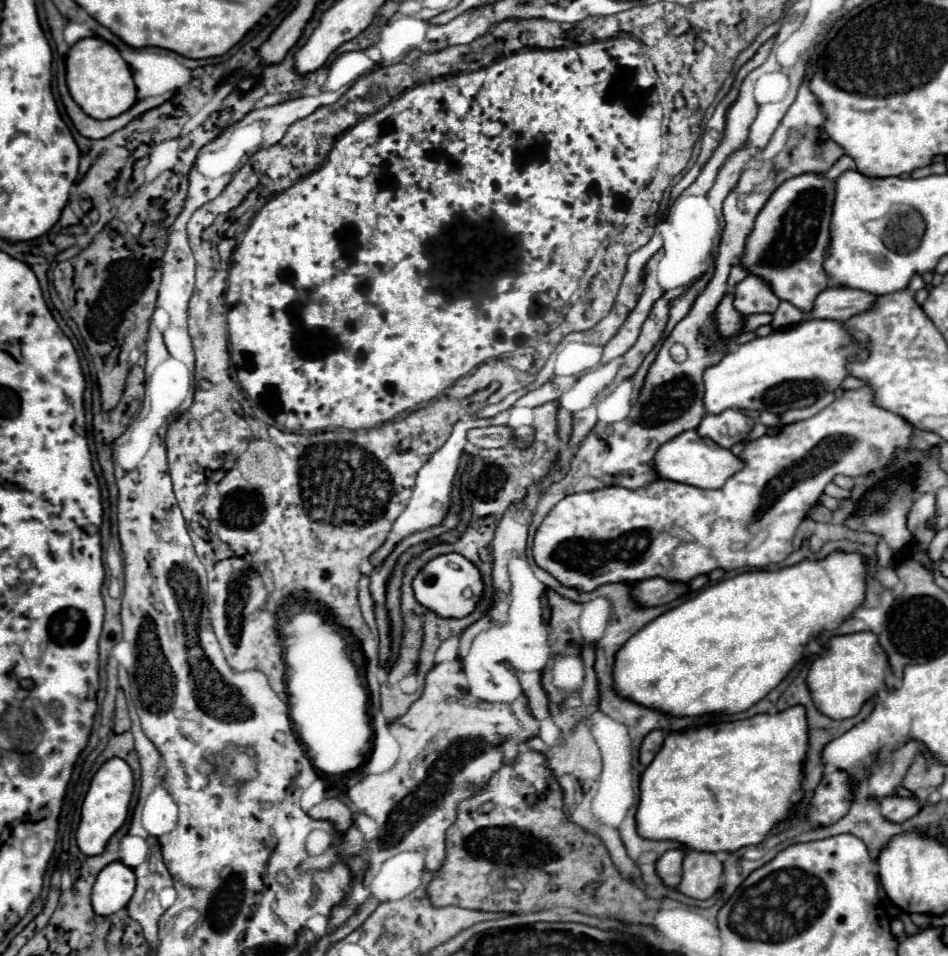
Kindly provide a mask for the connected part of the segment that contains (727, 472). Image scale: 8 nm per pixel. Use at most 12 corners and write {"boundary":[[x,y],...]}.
{"boundary":[[697,431],[655,455],[661,479],[721,489],[741,459]]}

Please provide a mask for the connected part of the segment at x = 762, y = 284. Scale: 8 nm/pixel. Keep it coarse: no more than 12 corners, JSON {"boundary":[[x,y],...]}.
{"boundary":[[749,275],[735,287],[743,315],[775,313],[779,297]]}

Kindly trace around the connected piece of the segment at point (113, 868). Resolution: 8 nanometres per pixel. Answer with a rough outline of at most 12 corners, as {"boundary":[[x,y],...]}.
{"boundary":[[109,863],[93,885],[97,915],[123,909],[135,891],[135,873]]}

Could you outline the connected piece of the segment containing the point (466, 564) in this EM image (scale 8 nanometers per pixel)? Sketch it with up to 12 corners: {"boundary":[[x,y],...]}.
{"boundary":[[463,555],[429,561],[417,601],[441,617],[475,611],[483,585]]}

